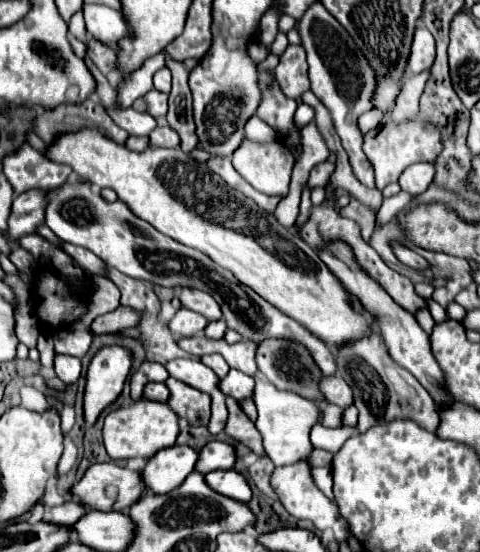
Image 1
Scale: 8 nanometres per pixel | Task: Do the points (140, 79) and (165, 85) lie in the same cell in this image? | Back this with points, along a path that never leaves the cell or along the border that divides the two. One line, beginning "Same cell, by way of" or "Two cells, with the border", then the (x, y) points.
Two cells, with the border (152, 87), (153, 76), (161, 68), (163, 68), (163, 66), (166, 65)

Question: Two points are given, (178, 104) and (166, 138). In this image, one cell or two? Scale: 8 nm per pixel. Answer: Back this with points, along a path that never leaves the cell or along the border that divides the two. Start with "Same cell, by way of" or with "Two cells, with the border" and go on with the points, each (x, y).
Two cells, with the border (168, 125), (173, 130), (175, 130), (175, 132), (180, 136), (180, 147)

